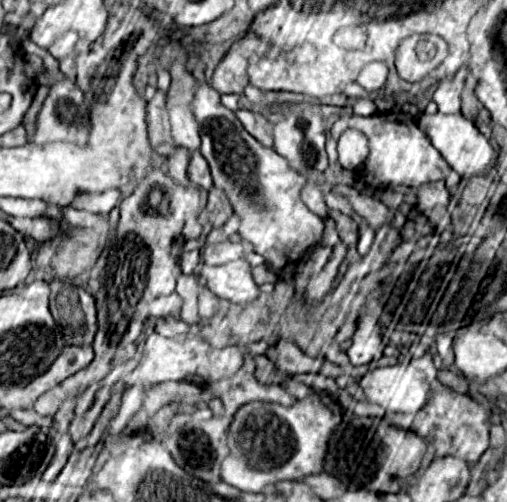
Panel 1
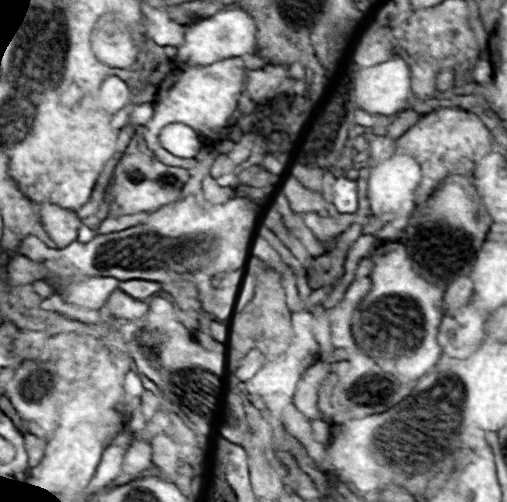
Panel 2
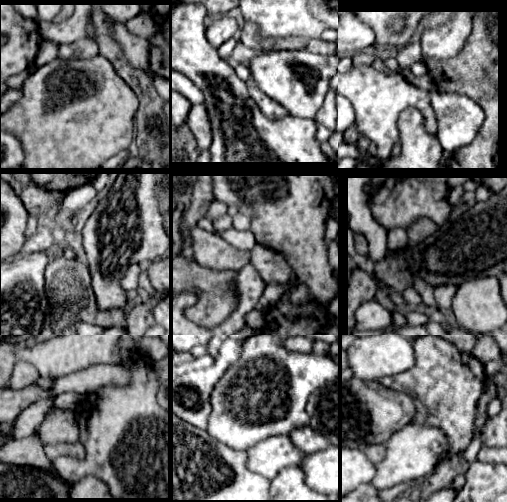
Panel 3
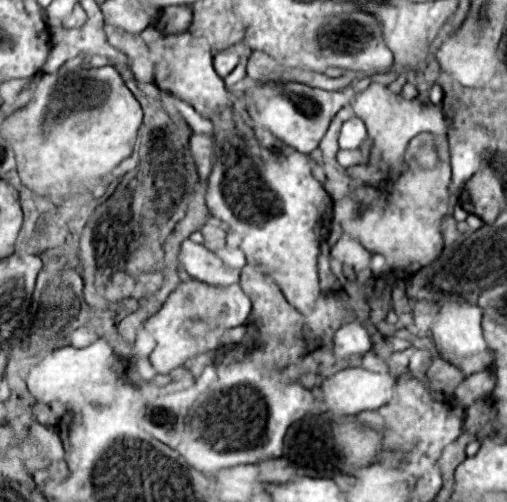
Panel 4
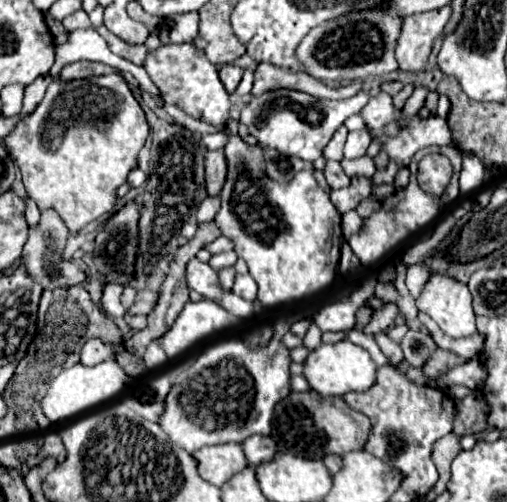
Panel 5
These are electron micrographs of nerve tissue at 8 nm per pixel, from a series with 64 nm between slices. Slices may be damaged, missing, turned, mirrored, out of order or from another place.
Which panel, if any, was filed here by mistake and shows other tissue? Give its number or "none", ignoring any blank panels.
none

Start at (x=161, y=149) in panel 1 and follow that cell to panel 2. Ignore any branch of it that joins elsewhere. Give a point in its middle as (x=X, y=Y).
(x=79, y=312)

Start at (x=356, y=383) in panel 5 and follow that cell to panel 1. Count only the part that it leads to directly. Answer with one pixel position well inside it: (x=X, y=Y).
(x=400, y=388)

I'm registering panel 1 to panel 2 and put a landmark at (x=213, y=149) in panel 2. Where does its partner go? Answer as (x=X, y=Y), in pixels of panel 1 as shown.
(x=356, y=180)

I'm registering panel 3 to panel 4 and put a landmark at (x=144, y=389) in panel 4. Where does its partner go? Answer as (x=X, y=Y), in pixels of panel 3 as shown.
(x=156, y=367)

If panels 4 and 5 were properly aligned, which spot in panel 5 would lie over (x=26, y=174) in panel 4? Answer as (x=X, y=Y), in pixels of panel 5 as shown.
(x=31, y=185)

